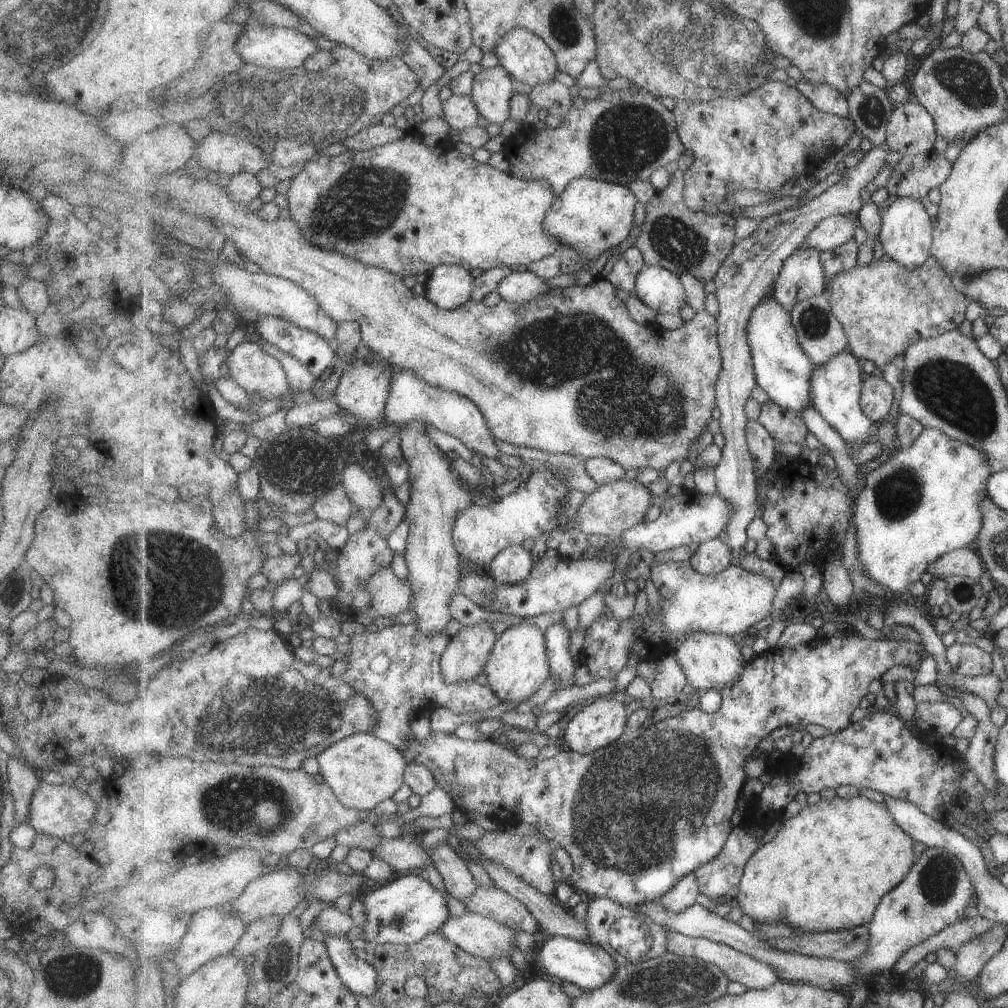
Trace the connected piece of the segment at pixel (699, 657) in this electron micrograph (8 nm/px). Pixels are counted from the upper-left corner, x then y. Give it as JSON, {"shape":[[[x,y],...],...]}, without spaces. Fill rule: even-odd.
{"shape":[[[695,632],[683,637],[672,649],[677,652],[687,678],[698,689],[715,688],[721,691],[723,687],[738,682],[748,663],[742,648],[735,644],[732,637],[722,634]]]}

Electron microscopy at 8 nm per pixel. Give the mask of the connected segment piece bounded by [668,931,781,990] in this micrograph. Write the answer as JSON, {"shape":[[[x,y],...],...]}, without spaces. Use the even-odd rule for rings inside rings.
{"shape":[[[675,931],[668,932],[668,950],[682,957],[695,957],[717,965],[733,982],[743,984],[749,989],[766,989],[781,978],[770,964],[758,961],[751,955],[739,952],[731,946],[709,940],[705,937],[690,937]]]}

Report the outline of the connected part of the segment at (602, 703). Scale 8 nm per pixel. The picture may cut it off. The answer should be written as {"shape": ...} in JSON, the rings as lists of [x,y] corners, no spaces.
{"shape":[[[598,697],[573,716],[564,730],[564,742],[571,751],[586,755],[617,742],[627,730],[625,704]]]}

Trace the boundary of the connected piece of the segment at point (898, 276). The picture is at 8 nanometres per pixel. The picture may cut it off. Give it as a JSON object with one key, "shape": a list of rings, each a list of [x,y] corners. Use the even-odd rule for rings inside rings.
{"shape":[[[932,256],[923,266],[908,269],[891,258],[875,259],[870,265],[857,265],[853,270],[841,273],[837,278],[829,281],[825,295],[830,299],[830,305],[835,316],[843,323],[848,339],[849,350],[859,359],[873,361],[883,370],[899,355],[903,355],[911,345],[925,339],[941,336],[947,331],[957,329],[965,307],[970,303],[958,284],[955,284],[942,263]]]}

